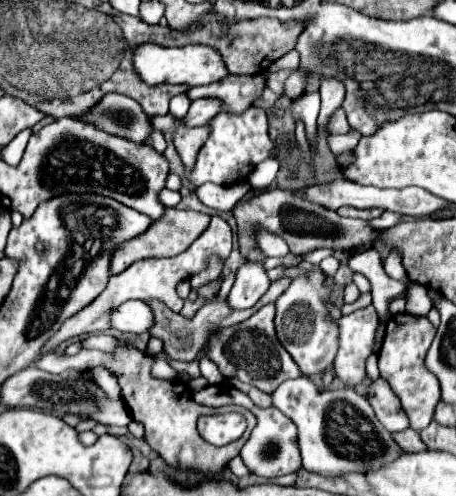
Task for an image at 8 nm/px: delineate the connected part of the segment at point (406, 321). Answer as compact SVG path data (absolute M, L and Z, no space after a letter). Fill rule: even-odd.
M396 315L386 325L384 343L378 355L378 367L380 377L386 379L392 387L392 391L398 395L402 409L406 411L410 419L410 427L414 431L422 431L430 425L430 417L434 415L434 407L440 401L440 383L436 375L432 375L426 365L424 357L432 345L432 339L436 335L436 329L426 317L412 317L412 315Z

